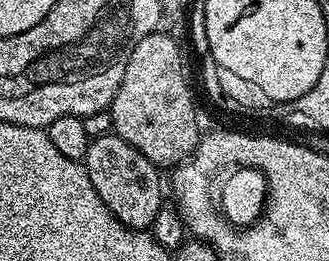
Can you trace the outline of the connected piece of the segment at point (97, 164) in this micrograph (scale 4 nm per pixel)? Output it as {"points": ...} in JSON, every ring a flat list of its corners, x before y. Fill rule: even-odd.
{"points":[[115,133,108,135,95,134,88,145,88,153,84,160,88,173,88,181,92,181,92,189,100,193,100,201,108,205,112,217,133,231,150,231,156,215,159,213,162,198,162,179,160,168,144,157,143,153]]}

